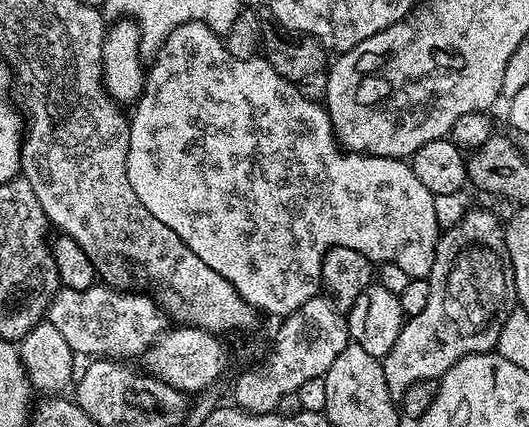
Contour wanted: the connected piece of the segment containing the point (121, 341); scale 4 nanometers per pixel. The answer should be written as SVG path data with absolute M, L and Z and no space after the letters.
M93 286L86 290L61 287L51 297L46 313L47 323L58 326L58 331L62 338L66 338L73 353L80 355L81 352L87 358L141 357L169 327L165 309L161 305L160 309L146 296L134 296L100 287Z

